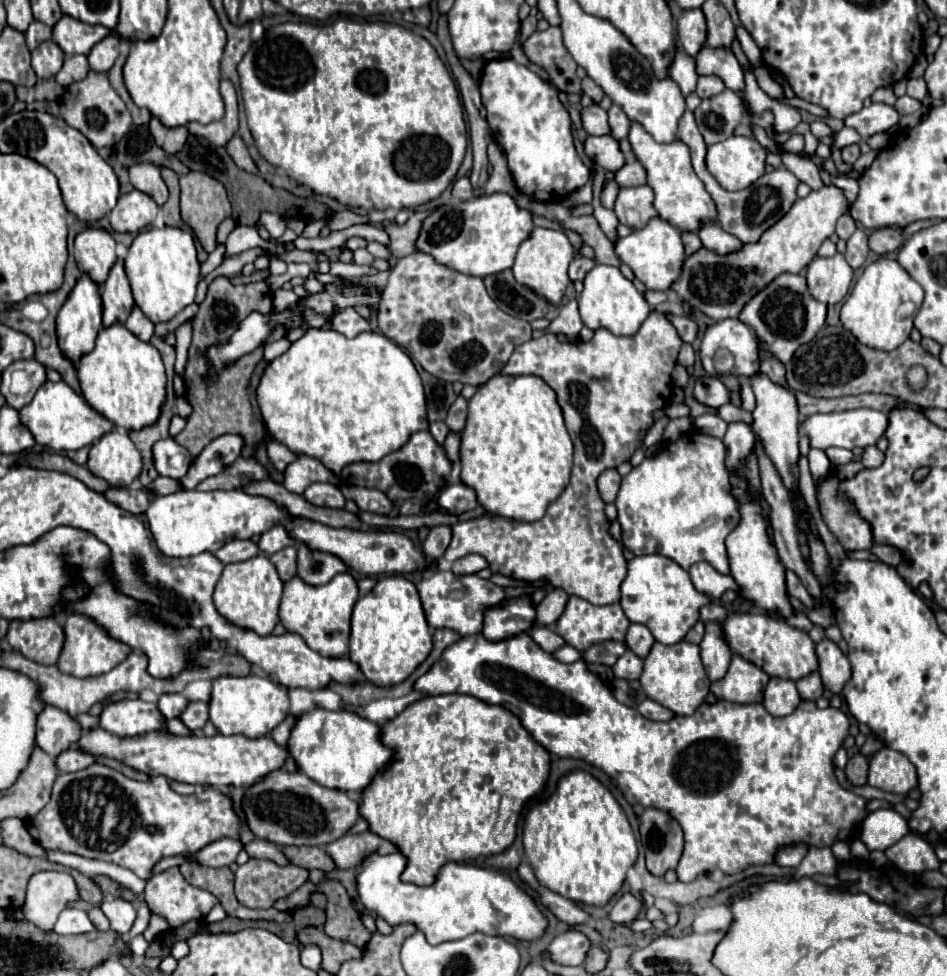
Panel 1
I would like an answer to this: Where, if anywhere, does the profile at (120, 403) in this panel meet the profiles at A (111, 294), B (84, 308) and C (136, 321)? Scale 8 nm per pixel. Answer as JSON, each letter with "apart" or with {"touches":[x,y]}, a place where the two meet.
{"A":{"touches":[113,323]},"B":{"touches":[93,346]},"C":{"touches":[135,334]}}

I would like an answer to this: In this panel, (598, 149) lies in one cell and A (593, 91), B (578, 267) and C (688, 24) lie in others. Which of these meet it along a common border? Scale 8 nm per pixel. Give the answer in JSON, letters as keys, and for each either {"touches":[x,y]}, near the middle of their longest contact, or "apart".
{"A":"apart","B":"apart","C":"apart"}

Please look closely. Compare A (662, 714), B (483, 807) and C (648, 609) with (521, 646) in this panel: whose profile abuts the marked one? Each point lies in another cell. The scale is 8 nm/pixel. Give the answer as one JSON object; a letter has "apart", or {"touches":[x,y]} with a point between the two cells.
{"A":{"touches":[652,718]},"B":{"touches":[503,708]},"C":"apart"}

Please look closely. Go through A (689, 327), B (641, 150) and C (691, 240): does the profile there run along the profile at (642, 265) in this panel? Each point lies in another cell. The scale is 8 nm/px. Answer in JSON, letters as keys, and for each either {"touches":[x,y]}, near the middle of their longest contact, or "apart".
{"A":"apart","B":{"touches":[670,223]},"C":{"touches":[682,243]}}

